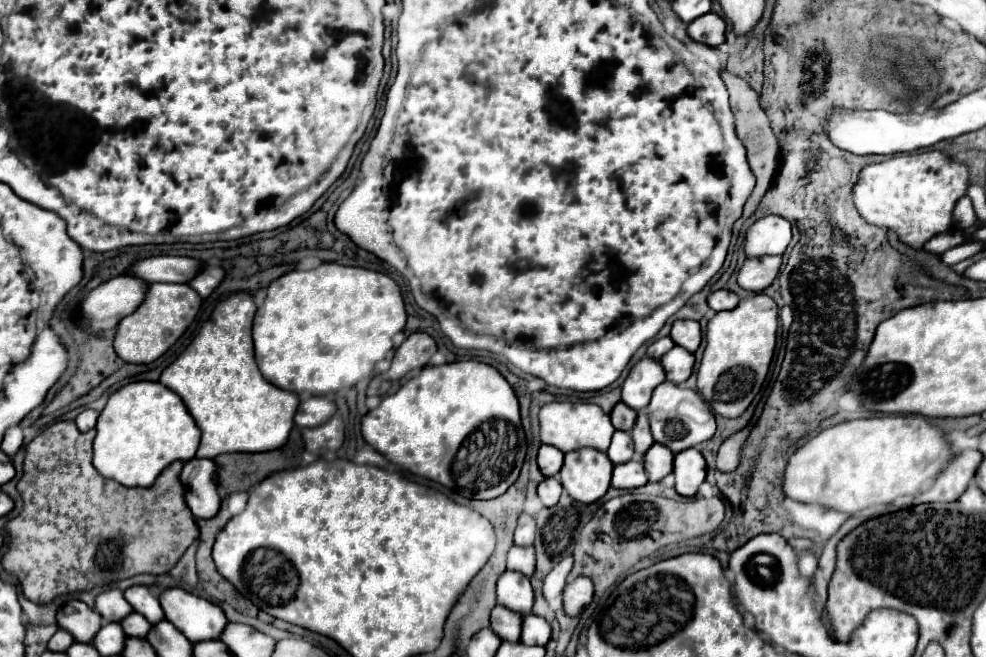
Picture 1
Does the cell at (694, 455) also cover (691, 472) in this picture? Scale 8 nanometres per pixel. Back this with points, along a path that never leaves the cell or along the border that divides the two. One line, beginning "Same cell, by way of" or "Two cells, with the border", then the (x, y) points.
Same cell, by way of (695, 464)

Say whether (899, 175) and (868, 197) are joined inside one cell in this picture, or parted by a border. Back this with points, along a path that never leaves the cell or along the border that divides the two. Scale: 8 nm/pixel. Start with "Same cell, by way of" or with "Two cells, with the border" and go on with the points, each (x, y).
Same cell, by way of (886, 191)

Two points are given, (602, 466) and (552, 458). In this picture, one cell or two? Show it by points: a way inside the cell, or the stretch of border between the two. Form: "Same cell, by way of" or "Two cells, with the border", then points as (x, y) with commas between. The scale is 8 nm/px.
Two cells, with the border (557, 476), (557, 474), (560, 472), (560, 469), (562, 469), (563, 467), (565, 454)

